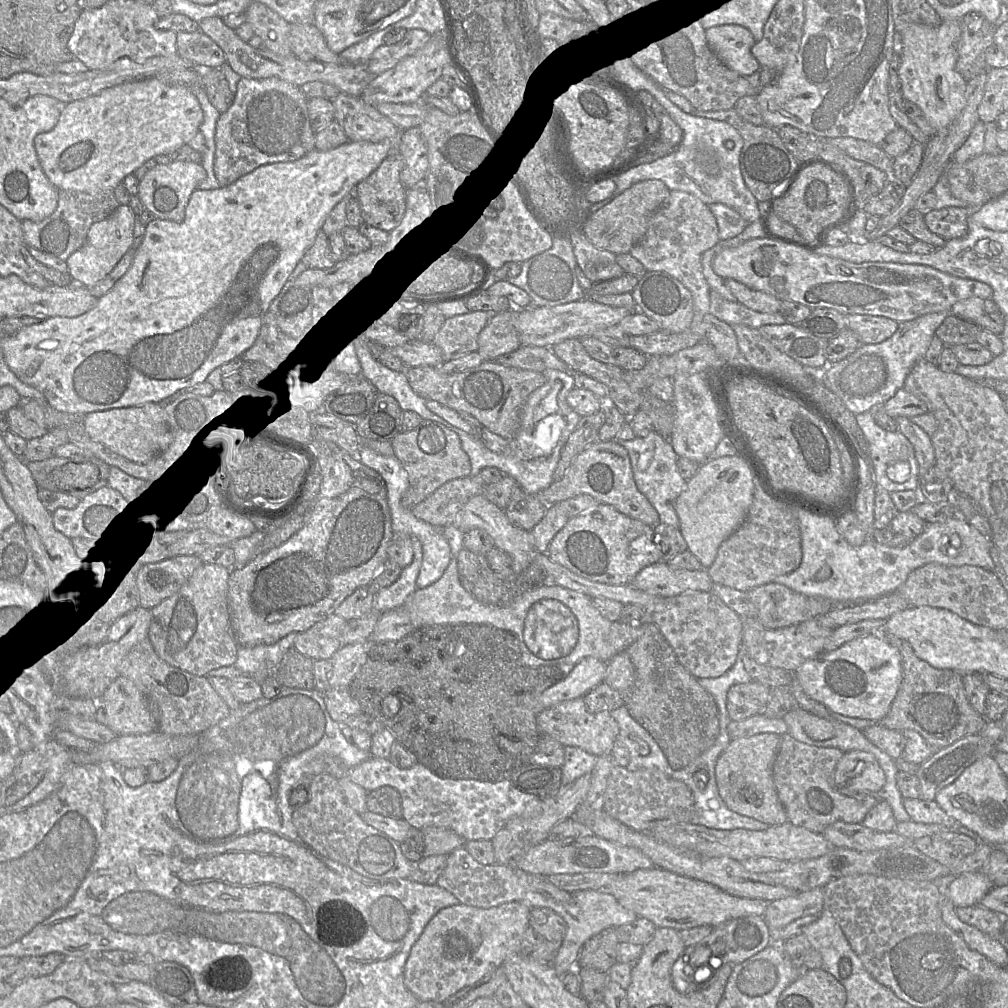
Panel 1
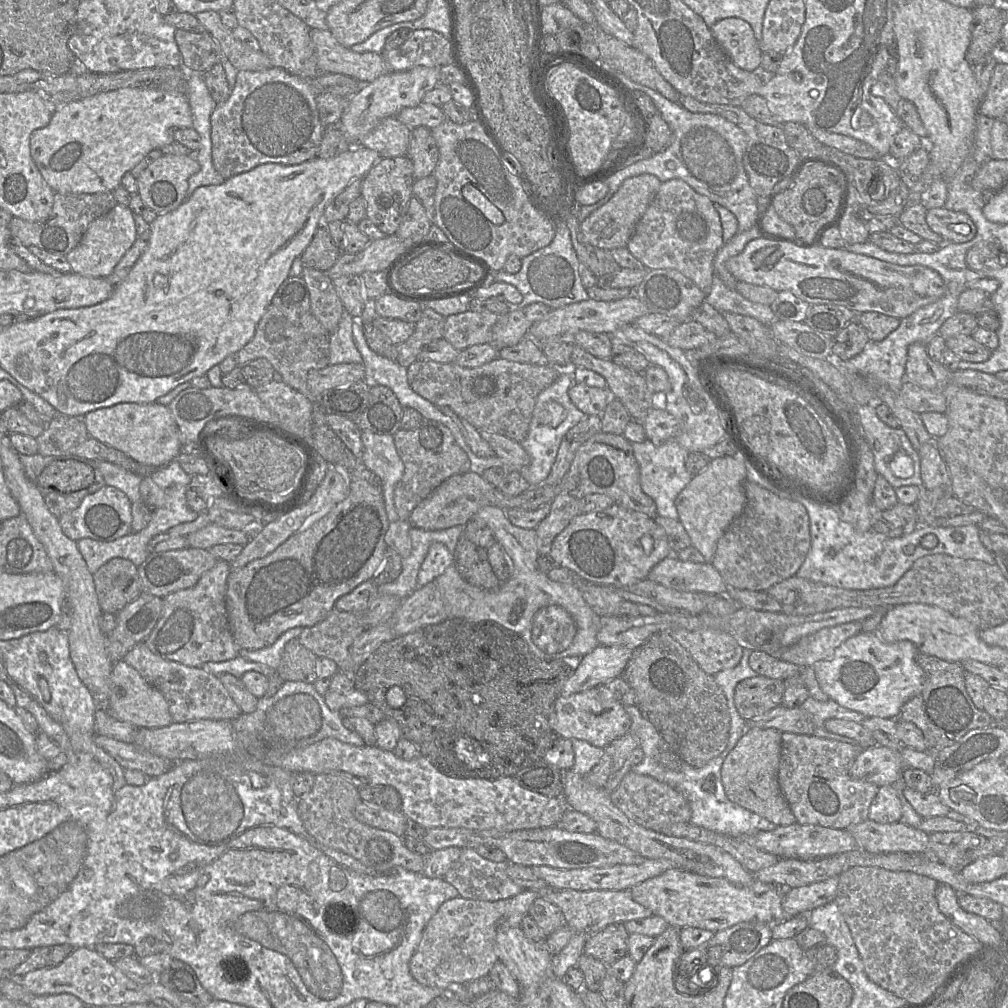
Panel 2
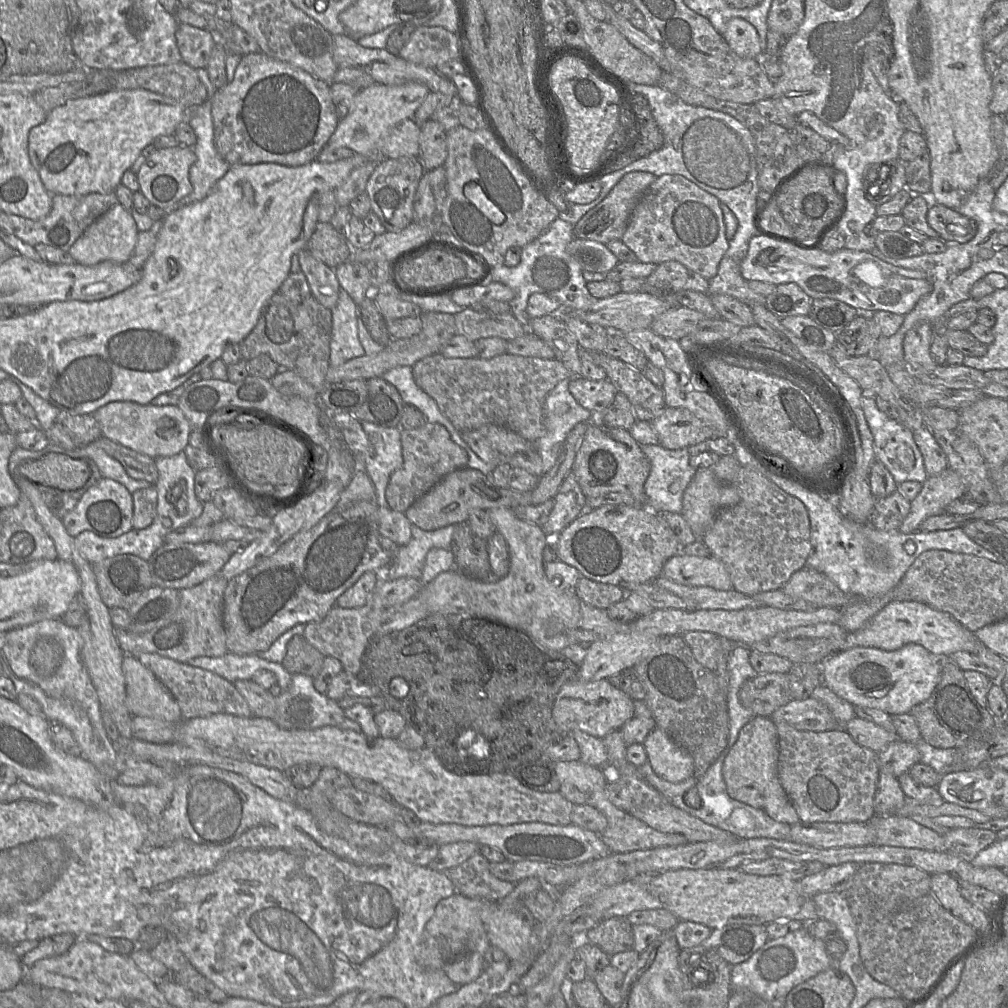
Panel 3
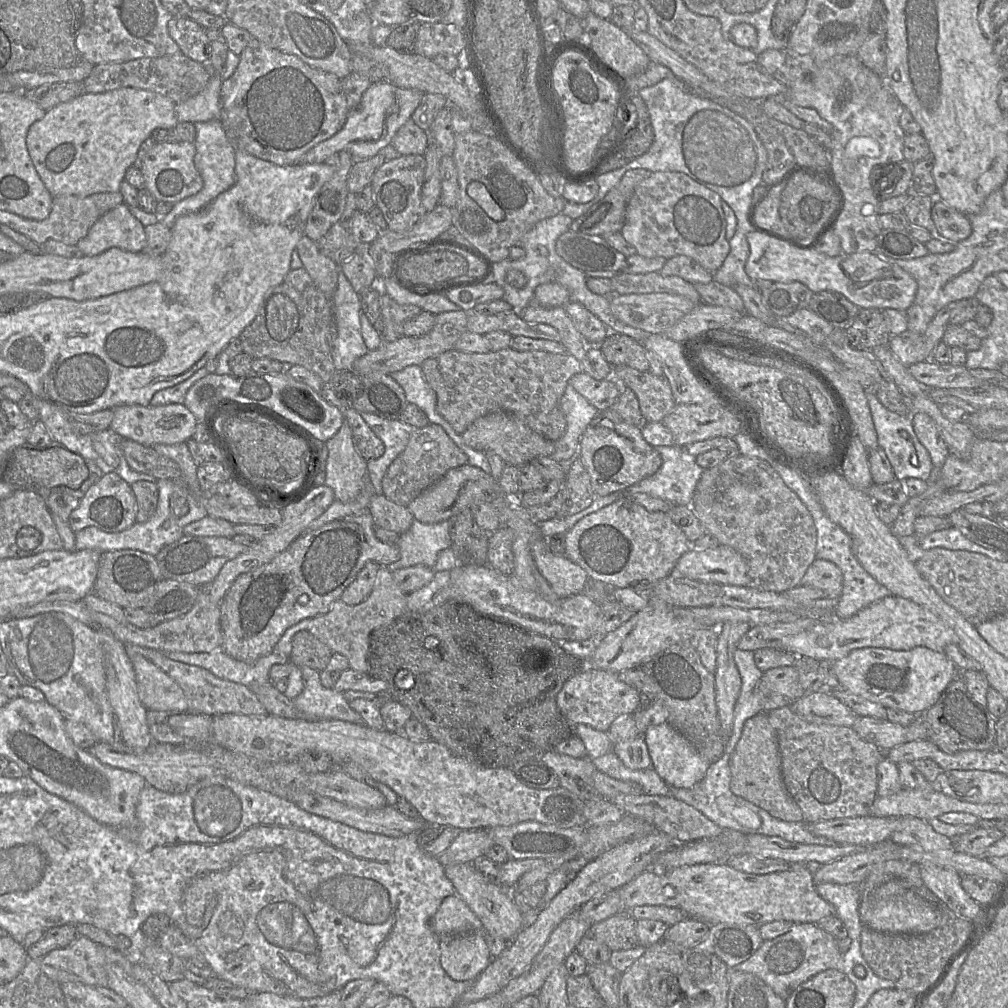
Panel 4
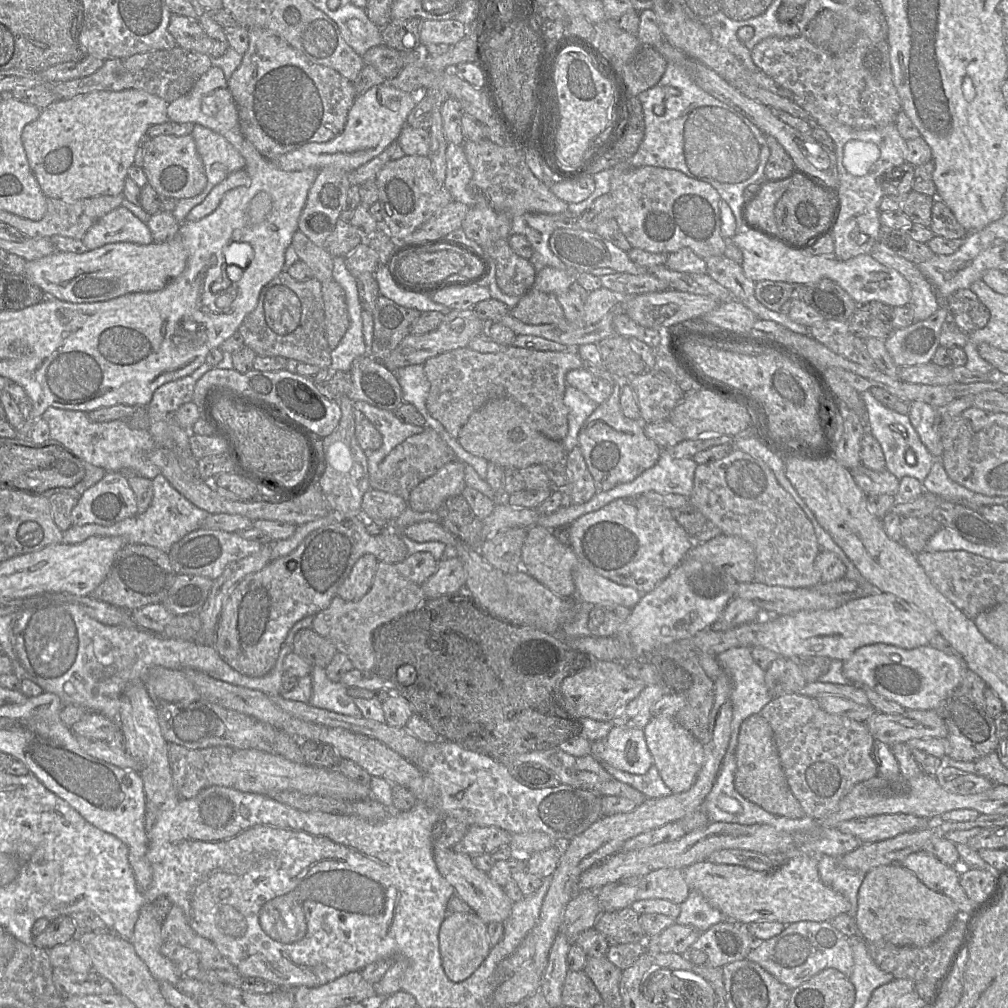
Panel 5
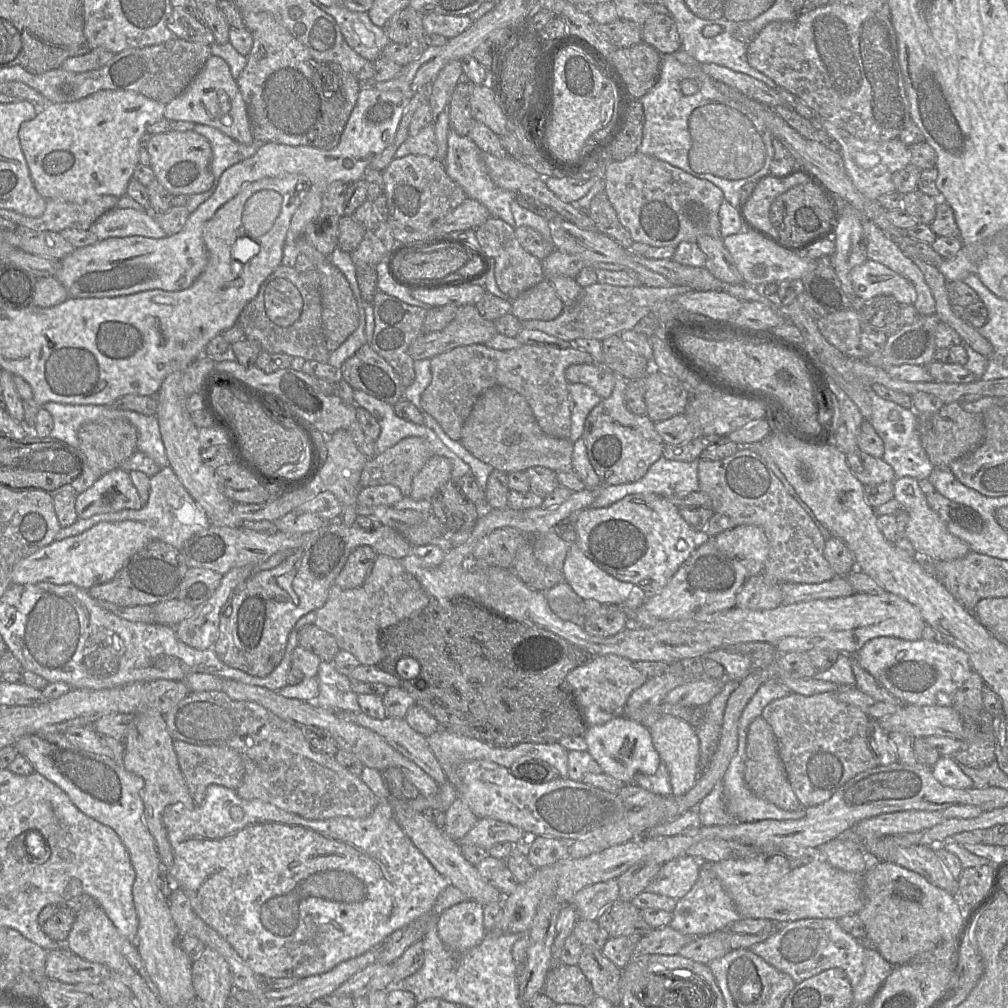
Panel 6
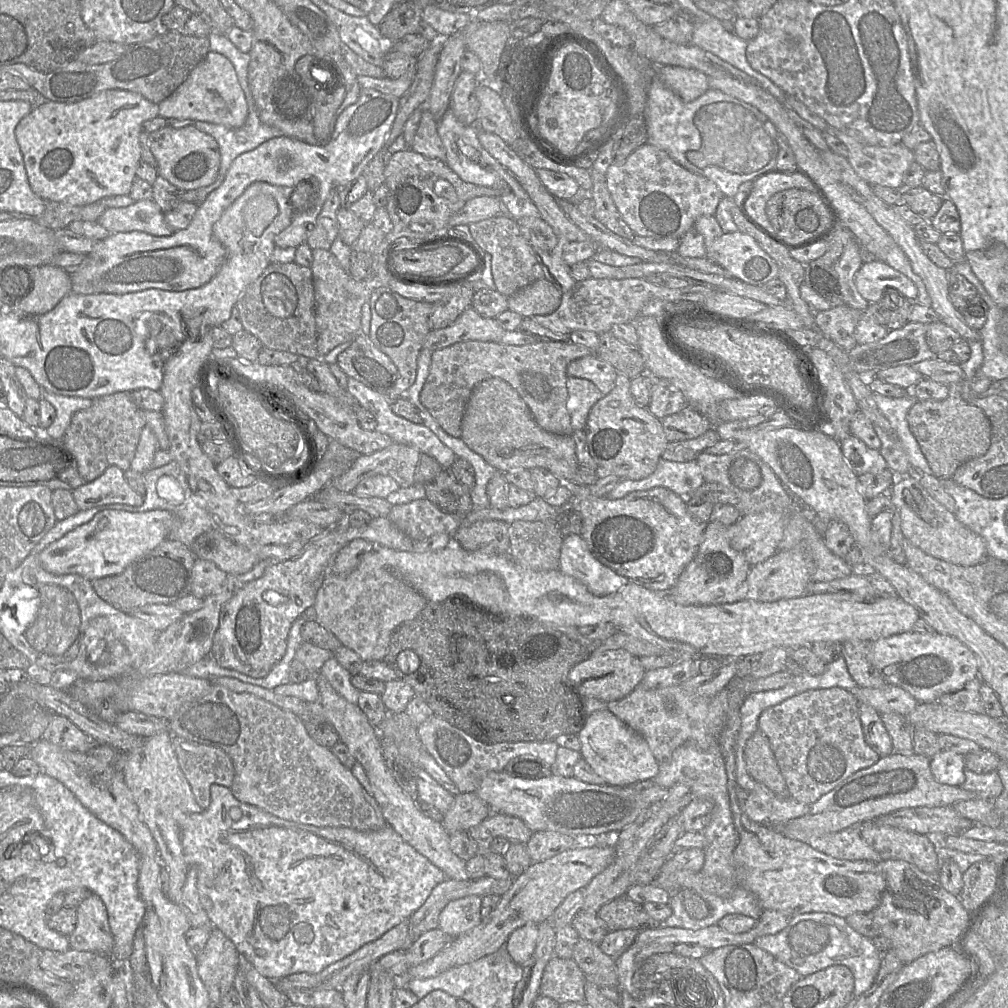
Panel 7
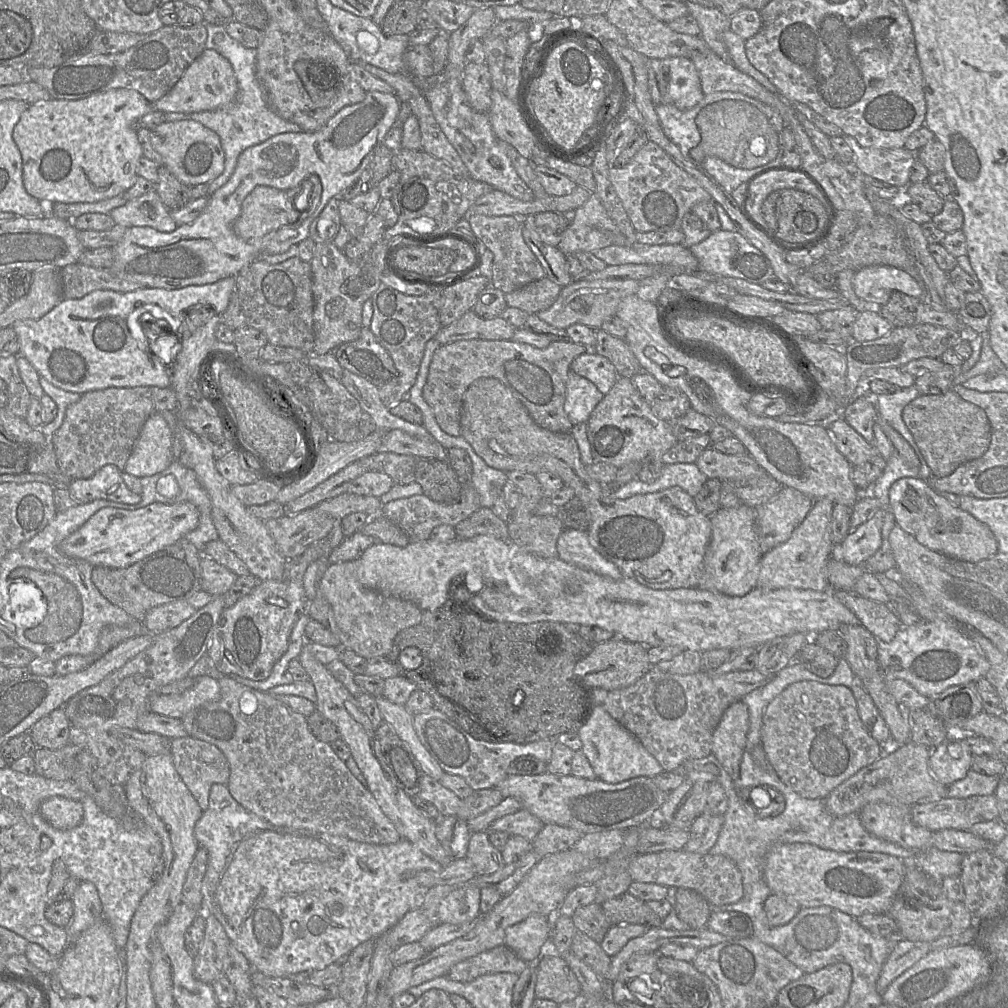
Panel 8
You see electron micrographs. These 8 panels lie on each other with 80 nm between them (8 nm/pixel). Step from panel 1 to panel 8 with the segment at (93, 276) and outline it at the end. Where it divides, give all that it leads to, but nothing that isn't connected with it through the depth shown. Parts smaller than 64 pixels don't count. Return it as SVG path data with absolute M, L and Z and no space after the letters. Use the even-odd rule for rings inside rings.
M155 188L137 199L127 201L124 205L113 209L109 215L115 224L126 228L151 227L160 232L170 233L178 226Z

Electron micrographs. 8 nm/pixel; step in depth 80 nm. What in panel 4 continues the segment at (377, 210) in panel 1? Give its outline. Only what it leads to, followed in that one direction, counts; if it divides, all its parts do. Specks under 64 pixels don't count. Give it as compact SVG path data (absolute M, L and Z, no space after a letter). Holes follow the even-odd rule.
M401 155L386 161L374 173L371 187L374 204L384 217L388 230L402 232L410 229L427 212L421 202L426 160L422 155Z

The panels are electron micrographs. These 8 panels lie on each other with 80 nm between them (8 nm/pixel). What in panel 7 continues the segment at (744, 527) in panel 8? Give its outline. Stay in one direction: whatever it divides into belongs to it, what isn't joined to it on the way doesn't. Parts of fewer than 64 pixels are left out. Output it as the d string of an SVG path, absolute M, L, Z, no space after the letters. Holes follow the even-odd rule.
M709 521L705 525L702 542L694 559L669 591L676 603L683 606L703 606L734 603L746 599L747 577L752 566L741 552L731 547L727 539L727 530L728 527L718 522Z

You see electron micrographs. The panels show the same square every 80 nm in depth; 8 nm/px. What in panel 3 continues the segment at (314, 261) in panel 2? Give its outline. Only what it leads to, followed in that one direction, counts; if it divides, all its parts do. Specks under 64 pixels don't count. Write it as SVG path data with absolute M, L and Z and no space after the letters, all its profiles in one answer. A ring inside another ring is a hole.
M330 222L317 223L306 248L313 257L331 268L346 262L351 253L345 236L337 232Z

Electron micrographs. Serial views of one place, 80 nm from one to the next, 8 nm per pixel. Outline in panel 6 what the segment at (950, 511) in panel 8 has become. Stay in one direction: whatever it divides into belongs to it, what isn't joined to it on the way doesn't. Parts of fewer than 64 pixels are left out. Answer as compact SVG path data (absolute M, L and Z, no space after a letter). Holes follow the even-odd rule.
M909 476L896 478L893 498L906 507L908 514L906 535L916 552L925 554L935 561L949 561L961 558L971 551L965 541L948 531L947 524L929 507L917 479Z

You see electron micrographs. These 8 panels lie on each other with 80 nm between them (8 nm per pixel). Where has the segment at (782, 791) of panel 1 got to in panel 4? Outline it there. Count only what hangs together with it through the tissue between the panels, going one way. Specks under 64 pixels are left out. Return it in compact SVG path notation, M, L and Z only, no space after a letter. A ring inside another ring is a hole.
M790 706L773 709L767 716L777 734L784 785L802 810L803 821L812 823L870 815L870 807L877 797L877 766L884 751L863 740L851 726L811 723L798 716Z

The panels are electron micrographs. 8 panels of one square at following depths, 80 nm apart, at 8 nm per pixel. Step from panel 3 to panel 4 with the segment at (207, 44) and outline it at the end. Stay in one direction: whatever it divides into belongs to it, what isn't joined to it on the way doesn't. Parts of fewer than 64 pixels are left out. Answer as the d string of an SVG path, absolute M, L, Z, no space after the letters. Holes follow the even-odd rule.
M173 17L168 33L185 56L209 67L211 46L202 26L188 17Z

